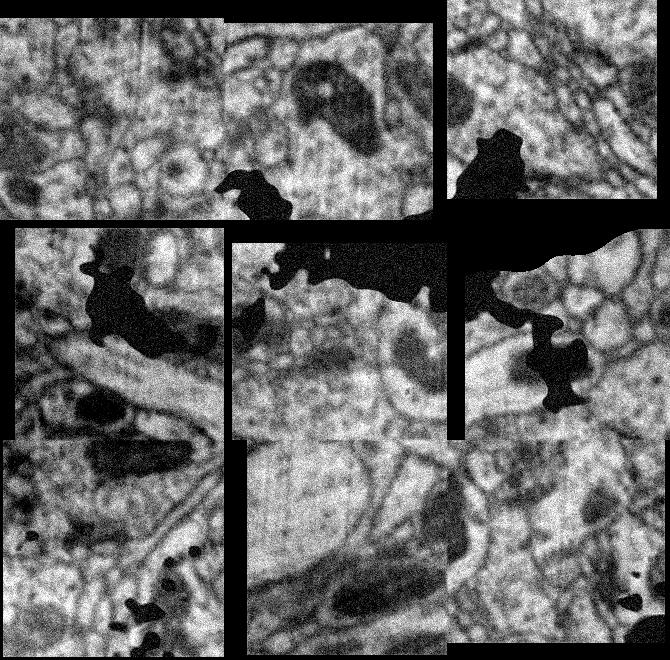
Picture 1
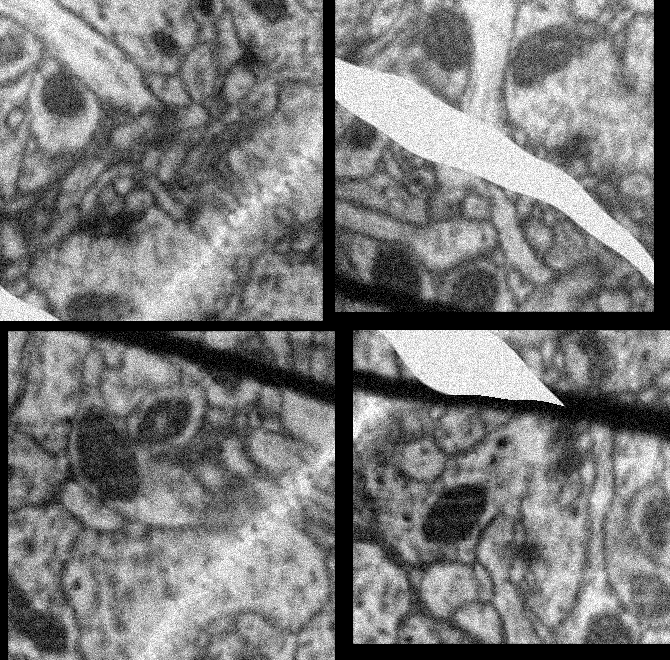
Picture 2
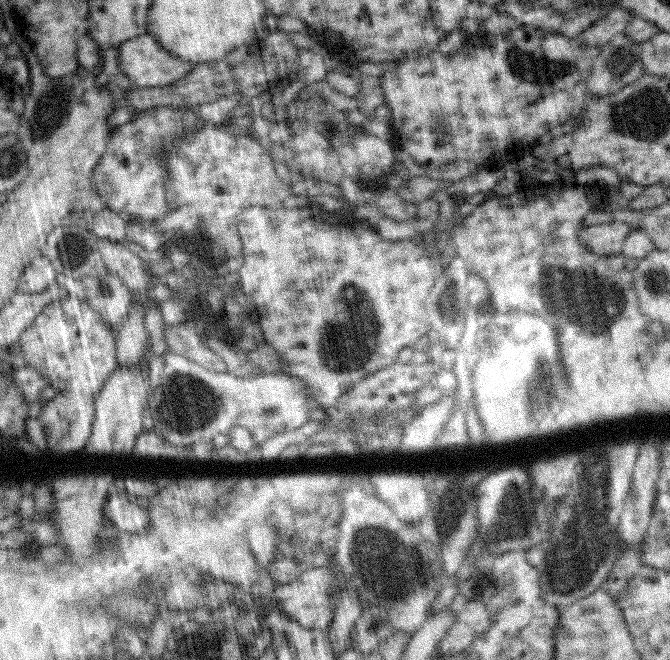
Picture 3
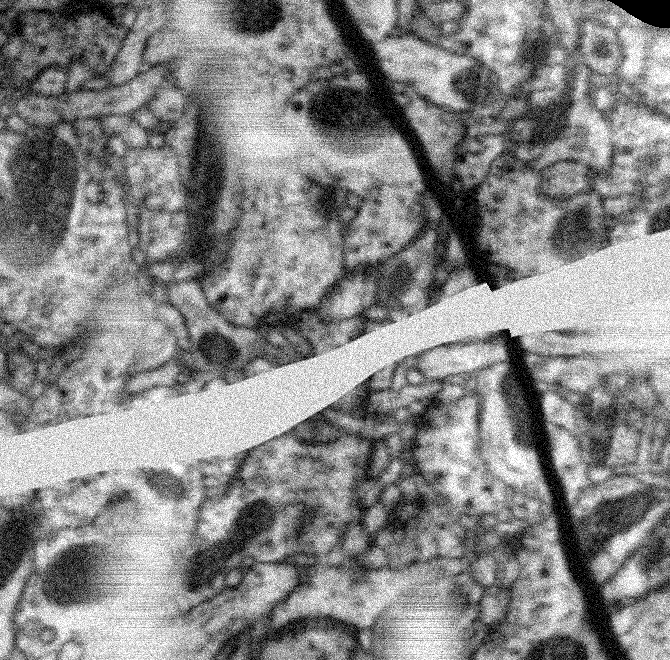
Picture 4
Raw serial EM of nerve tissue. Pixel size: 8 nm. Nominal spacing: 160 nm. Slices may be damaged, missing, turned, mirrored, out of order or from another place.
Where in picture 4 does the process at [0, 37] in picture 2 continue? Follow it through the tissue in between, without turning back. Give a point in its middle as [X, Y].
[84, 409]

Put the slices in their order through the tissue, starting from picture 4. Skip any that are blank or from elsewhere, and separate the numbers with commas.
4, 1, 3, 2

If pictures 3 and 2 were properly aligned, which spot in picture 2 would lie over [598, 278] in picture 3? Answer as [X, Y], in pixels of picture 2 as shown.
[463, 536]

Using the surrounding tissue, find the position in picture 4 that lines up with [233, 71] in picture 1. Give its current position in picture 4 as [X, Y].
[137, 101]

